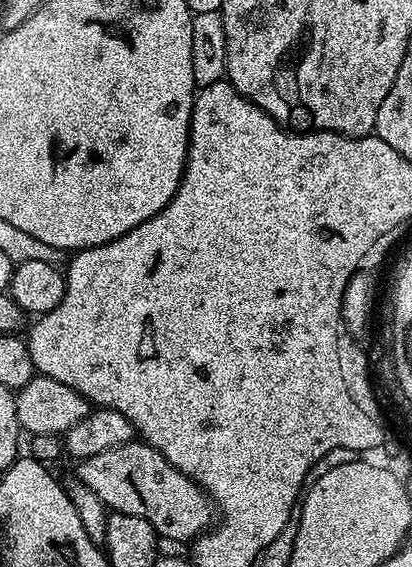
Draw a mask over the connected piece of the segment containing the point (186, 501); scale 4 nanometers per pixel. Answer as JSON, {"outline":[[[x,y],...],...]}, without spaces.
{"outline":[[[133,440],[118,448],[98,452],[98,456],[83,459],[79,466],[80,480],[98,496],[101,504],[117,514],[146,519],[161,539],[188,544],[213,525],[212,499],[196,481],[178,472],[178,468],[168,463],[166,456],[143,440]]]}

